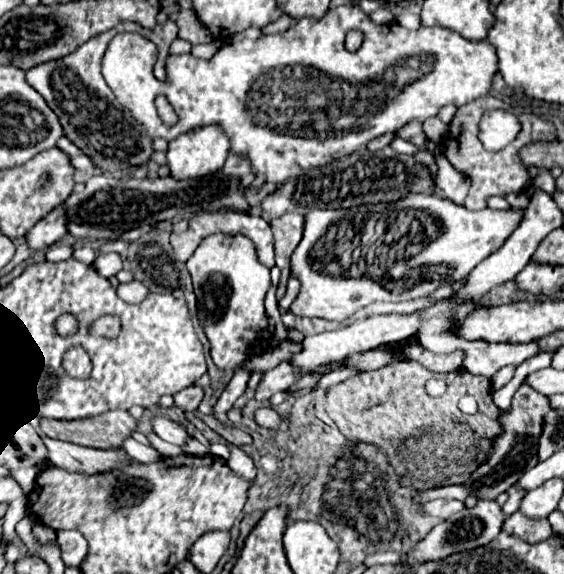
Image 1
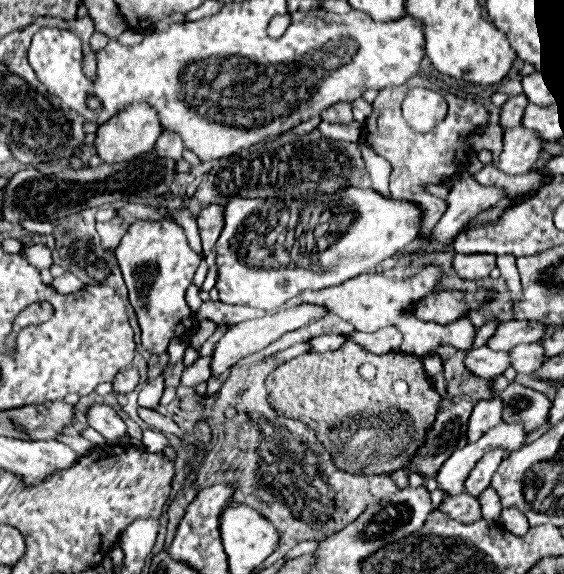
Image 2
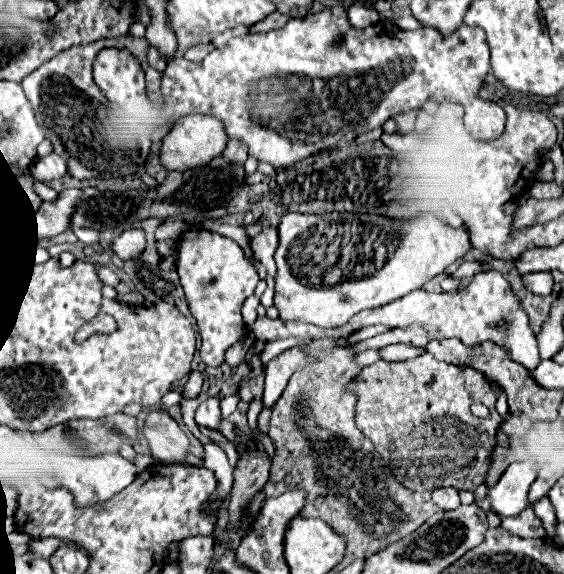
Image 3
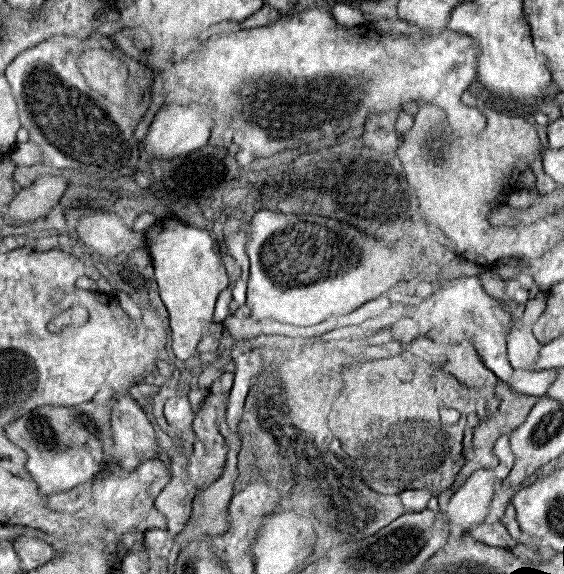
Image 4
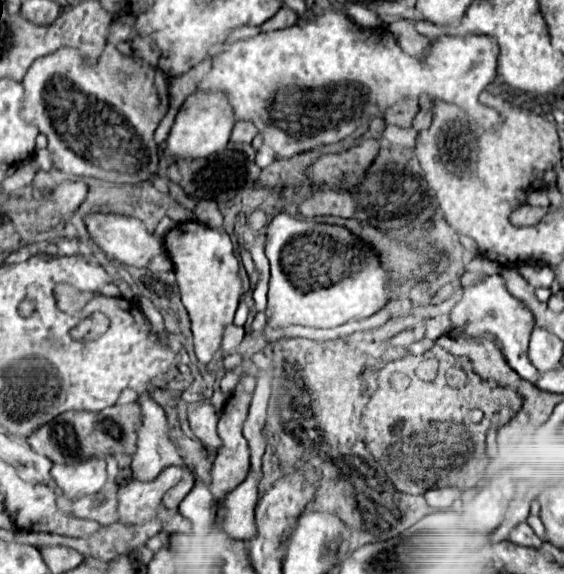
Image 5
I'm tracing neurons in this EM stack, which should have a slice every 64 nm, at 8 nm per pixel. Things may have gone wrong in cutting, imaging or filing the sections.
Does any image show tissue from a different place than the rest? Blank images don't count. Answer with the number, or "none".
none

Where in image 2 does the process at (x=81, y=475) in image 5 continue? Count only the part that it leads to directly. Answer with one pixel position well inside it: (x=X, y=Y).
(x=33, y=462)

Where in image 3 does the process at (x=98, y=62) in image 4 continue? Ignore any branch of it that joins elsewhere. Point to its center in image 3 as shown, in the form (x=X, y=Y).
(x=290, y=93)

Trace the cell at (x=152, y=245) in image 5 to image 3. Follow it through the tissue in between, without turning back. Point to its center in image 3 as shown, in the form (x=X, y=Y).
(x=130, y=245)

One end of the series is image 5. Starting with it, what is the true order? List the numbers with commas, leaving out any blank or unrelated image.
5, 4, 3, 2, 1

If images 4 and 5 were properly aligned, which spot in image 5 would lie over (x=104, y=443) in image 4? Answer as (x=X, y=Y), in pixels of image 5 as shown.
(x=128, y=448)

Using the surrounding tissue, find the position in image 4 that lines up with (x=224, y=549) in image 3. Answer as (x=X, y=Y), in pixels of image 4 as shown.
(x=187, y=543)

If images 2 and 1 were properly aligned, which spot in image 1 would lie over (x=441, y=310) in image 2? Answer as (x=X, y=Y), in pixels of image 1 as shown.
(x=512, y=327)

